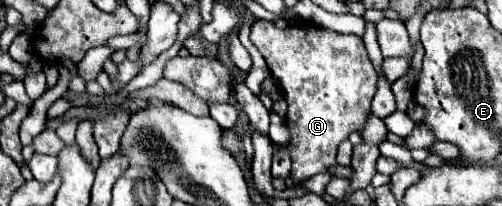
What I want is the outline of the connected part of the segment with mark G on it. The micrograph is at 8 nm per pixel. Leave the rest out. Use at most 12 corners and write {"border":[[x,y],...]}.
{"border":[[254,22],[292,180],[336,166],[378,76],[362,38]]}

